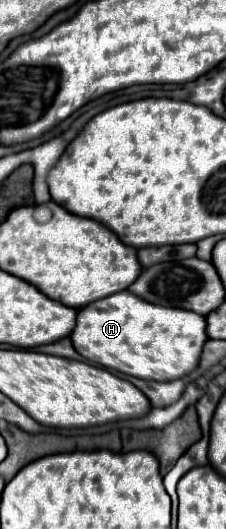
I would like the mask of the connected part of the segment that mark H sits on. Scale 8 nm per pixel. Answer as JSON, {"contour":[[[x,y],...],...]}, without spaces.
{"contour":[[[124,290],[80,308],[70,338],[74,348],[94,364],[144,380],[168,382],[190,374],[198,366],[208,334],[202,314],[154,306]]]}

